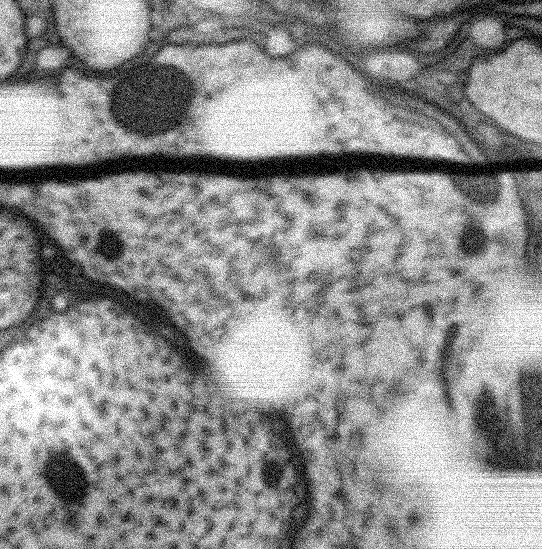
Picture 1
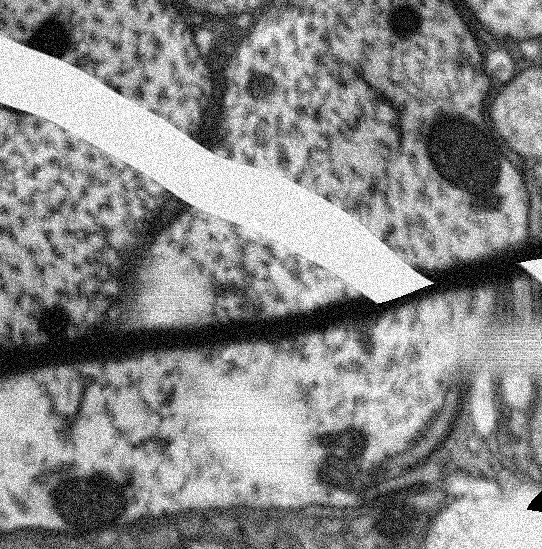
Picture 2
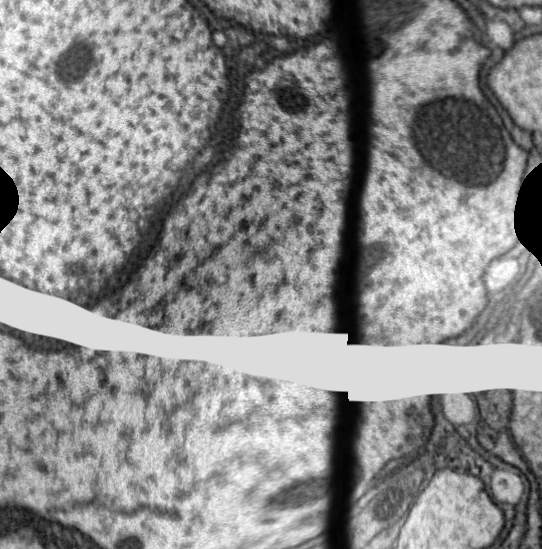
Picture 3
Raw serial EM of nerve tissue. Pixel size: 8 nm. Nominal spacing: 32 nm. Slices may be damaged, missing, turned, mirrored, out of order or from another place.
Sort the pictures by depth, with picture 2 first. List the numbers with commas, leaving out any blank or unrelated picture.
2, 1, 3

